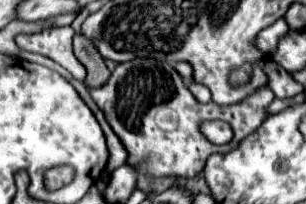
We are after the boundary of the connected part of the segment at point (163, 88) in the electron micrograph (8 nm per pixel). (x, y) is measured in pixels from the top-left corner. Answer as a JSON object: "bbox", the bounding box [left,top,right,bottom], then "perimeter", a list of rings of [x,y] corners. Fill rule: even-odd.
{"bbox":[90,58,274,178],"perimeter":[[[150,58],[118,64],[106,80],[106,86],[90,88],[90,96],[104,112],[118,138],[122,138],[128,152],[126,164],[138,174],[154,178],[194,178],[198,172],[202,172],[204,162],[212,152],[232,152],[242,138],[252,134],[266,118],[266,108],[274,100],[270,88],[260,88],[256,94],[234,106],[218,106],[212,102],[200,104],[170,64]],[[204,120],[230,122],[234,138],[222,146],[210,144],[200,134],[200,124]]]}

